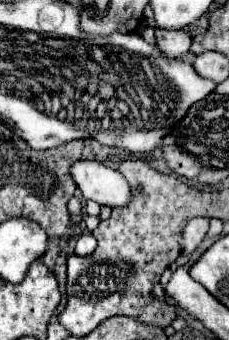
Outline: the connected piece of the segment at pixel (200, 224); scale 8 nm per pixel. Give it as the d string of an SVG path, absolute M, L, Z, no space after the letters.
M196 217L196 219L192 219L186 225L184 235L182 235L182 253L184 255L192 253L200 245L200 241L204 239L208 227L210 227L210 219L208 217Z

